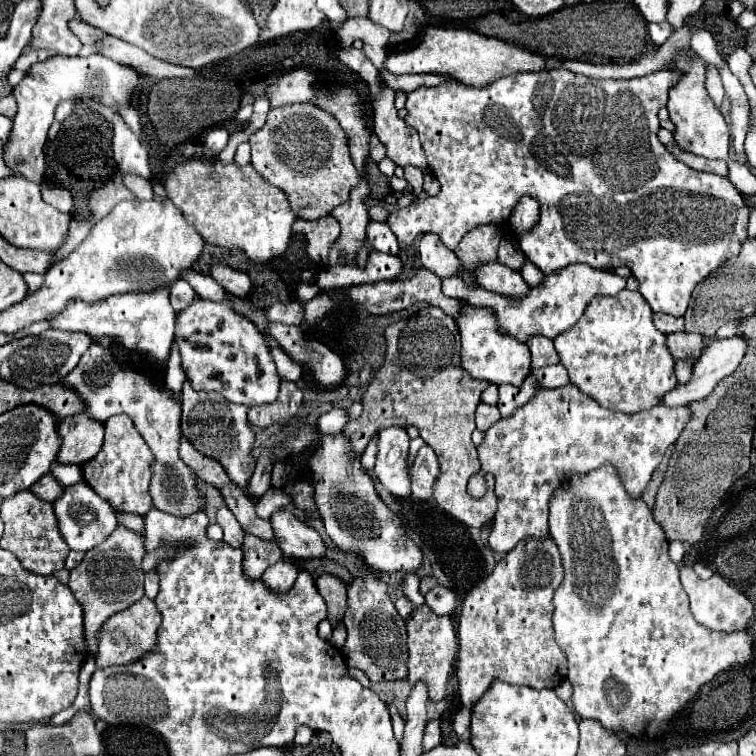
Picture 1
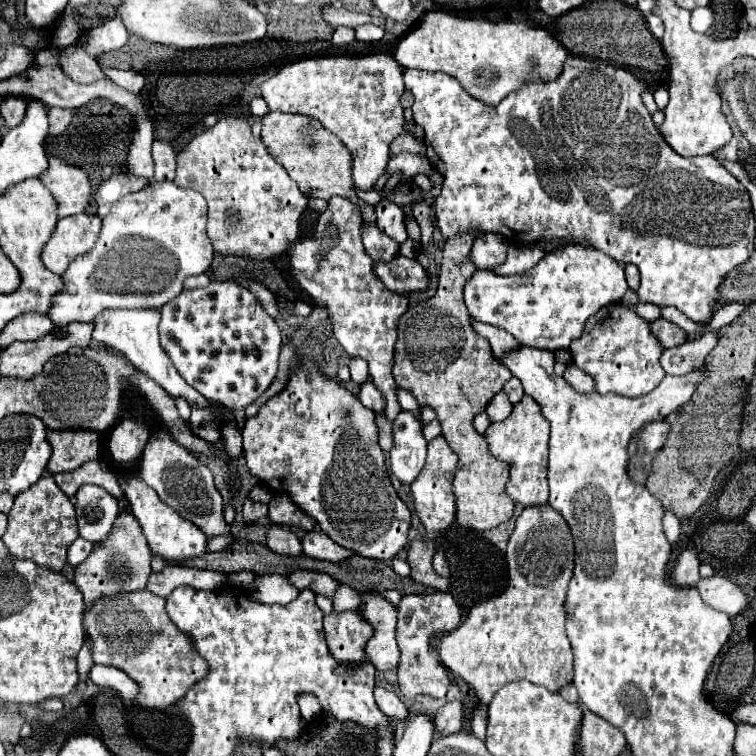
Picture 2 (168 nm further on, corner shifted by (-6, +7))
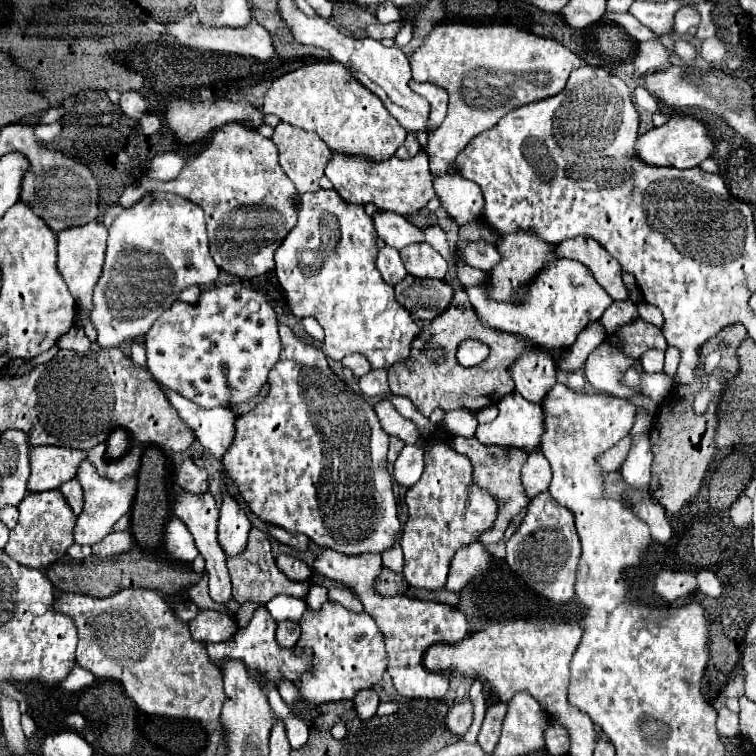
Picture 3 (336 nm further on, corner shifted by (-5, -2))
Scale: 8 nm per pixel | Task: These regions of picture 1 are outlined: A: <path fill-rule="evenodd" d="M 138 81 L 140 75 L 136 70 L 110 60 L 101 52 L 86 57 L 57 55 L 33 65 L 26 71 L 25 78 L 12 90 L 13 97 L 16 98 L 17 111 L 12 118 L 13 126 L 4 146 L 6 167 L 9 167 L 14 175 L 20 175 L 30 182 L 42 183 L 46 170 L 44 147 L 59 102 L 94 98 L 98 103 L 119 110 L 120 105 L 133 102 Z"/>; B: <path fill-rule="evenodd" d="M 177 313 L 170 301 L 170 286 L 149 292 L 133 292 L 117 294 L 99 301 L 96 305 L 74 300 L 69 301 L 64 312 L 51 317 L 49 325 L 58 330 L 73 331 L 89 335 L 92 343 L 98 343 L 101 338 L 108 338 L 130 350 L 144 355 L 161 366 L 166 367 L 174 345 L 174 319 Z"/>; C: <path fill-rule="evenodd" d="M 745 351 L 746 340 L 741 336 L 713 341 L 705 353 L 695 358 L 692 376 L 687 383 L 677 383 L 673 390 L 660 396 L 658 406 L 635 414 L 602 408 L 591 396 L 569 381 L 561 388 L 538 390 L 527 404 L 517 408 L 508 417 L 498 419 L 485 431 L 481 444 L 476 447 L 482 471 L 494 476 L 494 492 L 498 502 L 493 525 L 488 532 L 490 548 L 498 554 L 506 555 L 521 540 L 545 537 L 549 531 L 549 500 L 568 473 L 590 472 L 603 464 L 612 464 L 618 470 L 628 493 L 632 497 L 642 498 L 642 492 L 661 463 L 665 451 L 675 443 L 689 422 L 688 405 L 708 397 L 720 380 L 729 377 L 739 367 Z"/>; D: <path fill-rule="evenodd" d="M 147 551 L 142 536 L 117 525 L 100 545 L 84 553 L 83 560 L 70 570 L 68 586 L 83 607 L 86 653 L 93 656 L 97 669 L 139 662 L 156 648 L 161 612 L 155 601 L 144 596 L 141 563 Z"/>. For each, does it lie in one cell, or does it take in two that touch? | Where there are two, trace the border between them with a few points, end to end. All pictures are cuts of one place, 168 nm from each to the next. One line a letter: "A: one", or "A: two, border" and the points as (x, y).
A: one
B: one
C: two, border (659, 404), (670, 408), (681, 405), (687, 406)
D: two, border (143, 594), (128, 607), (113, 613), (100, 626), (96, 634), (97, 648), (94, 657)

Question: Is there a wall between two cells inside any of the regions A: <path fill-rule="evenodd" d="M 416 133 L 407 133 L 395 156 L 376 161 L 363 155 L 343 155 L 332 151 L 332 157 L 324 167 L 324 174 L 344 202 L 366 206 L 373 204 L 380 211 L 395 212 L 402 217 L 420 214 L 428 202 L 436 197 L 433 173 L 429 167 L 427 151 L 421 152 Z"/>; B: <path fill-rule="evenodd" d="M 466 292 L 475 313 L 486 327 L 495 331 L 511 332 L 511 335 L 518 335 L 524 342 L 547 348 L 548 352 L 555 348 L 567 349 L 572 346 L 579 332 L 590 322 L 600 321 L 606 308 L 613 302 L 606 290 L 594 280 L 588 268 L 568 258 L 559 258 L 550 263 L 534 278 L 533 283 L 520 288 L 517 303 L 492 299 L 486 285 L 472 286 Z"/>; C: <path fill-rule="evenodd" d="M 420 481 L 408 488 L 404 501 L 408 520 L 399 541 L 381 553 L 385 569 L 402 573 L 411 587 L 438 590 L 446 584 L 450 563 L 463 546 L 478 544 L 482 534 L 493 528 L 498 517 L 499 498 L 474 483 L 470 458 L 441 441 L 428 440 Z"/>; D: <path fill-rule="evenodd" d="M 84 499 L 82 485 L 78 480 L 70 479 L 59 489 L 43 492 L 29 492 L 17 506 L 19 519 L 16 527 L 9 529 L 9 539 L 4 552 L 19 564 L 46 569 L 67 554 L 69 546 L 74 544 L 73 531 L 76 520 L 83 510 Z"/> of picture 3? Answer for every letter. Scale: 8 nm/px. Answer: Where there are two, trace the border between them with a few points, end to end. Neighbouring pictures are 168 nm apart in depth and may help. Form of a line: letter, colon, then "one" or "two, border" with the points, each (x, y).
A: two, border (420, 152), (408, 159), (397, 157), (395, 154)
B: one
C: two, border (398, 542), (402, 551), (401, 572)
D: two, border (59, 488), (65, 501), (77, 516)

